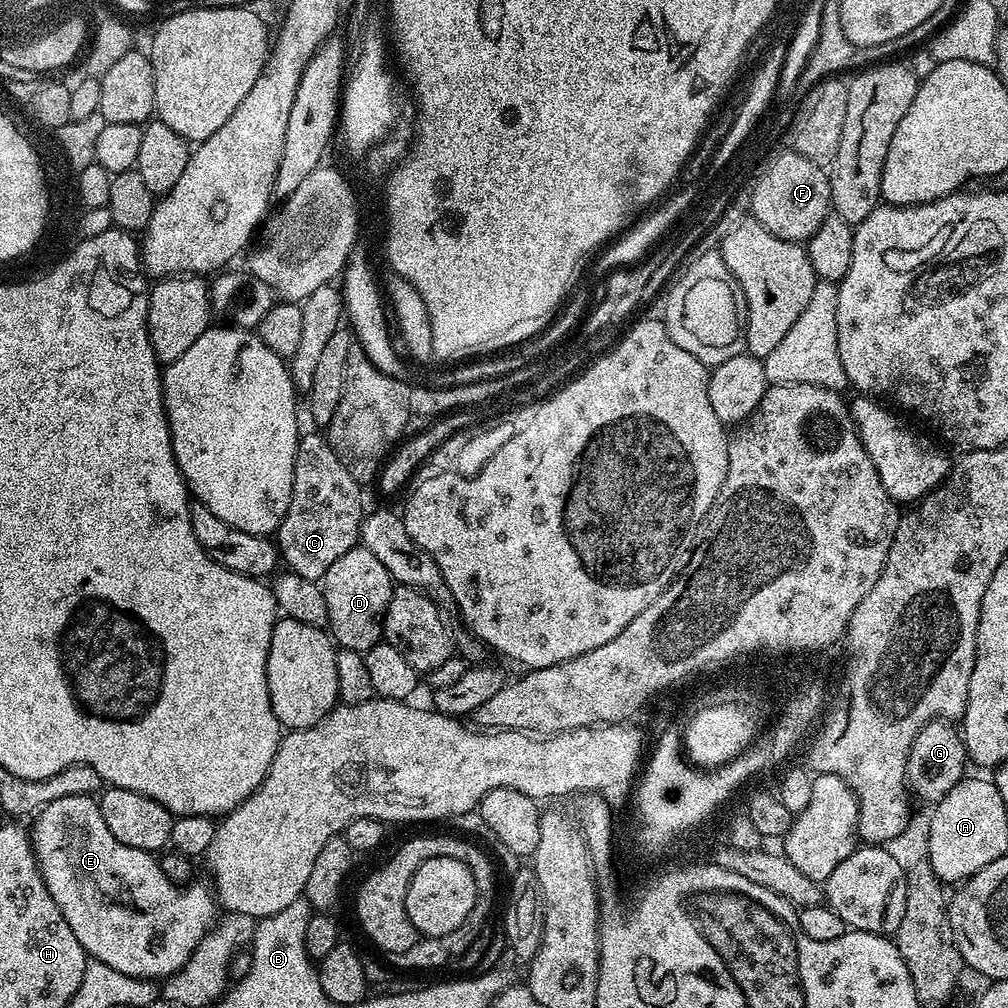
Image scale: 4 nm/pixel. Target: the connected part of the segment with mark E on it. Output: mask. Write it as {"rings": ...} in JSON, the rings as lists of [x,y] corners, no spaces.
{"rings":[[[92,796],[58,798],[58,802],[50,802],[50,806],[35,813],[32,822],[33,824],[30,824],[32,852],[36,855],[36,863],[40,865],[40,873],[46,882],[46,890],[50,890],[50,896],[54,898],[54,902],[58,902],[58,910],[62,910],[62,918],[66,918],[70,930],[74,930],[74,938],[78,938],[78,942],[82,942],[84,951],[95,963],[103,966],[107,971],[109,968],[110,971],[117,972],[120,976],[133,976],[136,980],[157,980],[157,982],[174,975],[178,970],[182,970],[195,947],[198,946],[203,936],[211,931],[218,919],[218,901],[213,889],[207,883],[204,885],[189,882],[181,887],[170,878],[166,878],[166,874],[162,874],[160,861],[153,853],[146,850],[134,850],[130,846],[122,846],[122,842],[118,842],[118,838],[114,838],[114,834],[110,834],[106,821],[102,818],[99,803]]]}

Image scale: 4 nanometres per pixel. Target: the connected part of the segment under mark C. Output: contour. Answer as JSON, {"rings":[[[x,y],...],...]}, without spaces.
{"rings":[[[316,430],[313,431],[305,431],[296,447],[290,506],[274,533],[274,540],[278,545],[279,559],[283,563],[284,560],[288,563],[285,564],[287,571],[298,574],[307,580],[320,582],[323,581],[326,570],[330,570],[330,566],[334,566],[334,562],[338,562],[338,558],[342,558],[342,554],[346,554],[346,550],[360,544],[360,523],[364,521],[366,507],[364,508],[364,500],[360,497],[362,485],[354,478],[350,478],[350,470],[346,470],[346,466],[342,466],[342,458],[338,458],[338,454],[334,454],[327,435]]]}

